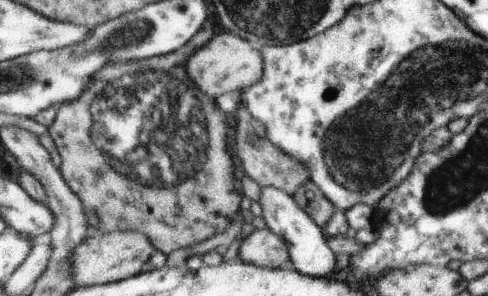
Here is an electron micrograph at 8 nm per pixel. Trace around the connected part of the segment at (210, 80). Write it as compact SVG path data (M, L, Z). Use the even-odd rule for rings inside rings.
M226 31L215 35L212 41L198 49L189 58L187 73L190 75L193 86L217 99L226 93L244 92L252 85L259 83L265 74L265 58L254 43Z

